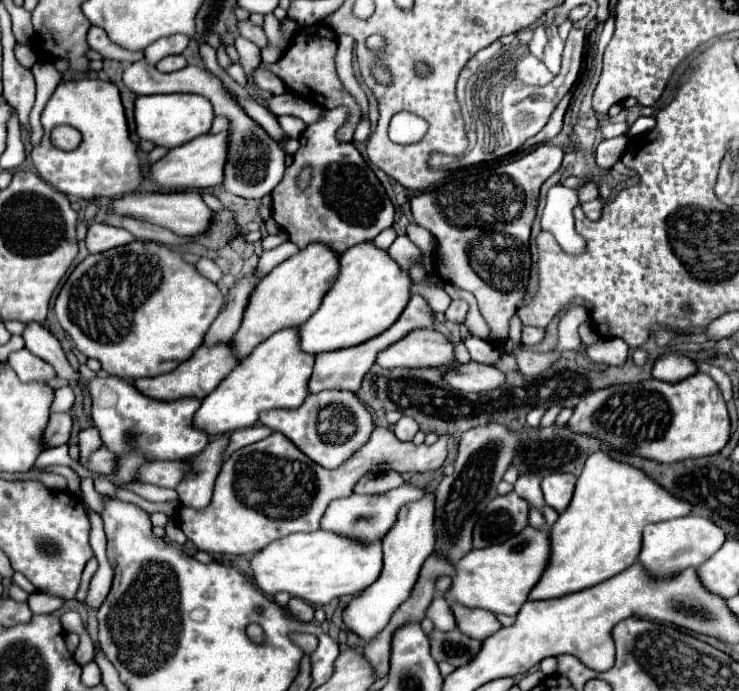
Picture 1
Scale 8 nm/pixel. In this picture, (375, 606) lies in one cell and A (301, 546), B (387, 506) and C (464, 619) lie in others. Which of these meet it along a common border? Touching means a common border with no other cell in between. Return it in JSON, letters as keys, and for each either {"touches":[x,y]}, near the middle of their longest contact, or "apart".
{"A":{"touches":[380,571]},"B":{"touches":[399,512]},"C":"apart"}

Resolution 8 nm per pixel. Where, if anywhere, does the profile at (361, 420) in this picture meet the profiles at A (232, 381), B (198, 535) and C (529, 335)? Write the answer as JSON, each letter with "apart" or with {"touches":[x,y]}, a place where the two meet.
{"A":{"touches":[282,408]},"B":{"touches":[314,459]},"C":"apart"}

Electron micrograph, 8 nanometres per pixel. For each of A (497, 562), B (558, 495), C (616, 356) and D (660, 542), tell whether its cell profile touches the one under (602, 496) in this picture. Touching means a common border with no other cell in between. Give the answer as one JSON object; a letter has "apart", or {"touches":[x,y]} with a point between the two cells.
{"A":{"touches":[545,566]},"B":{"touches":[572,496]},"C":"apart","D":{"touches":[656,522]}}

